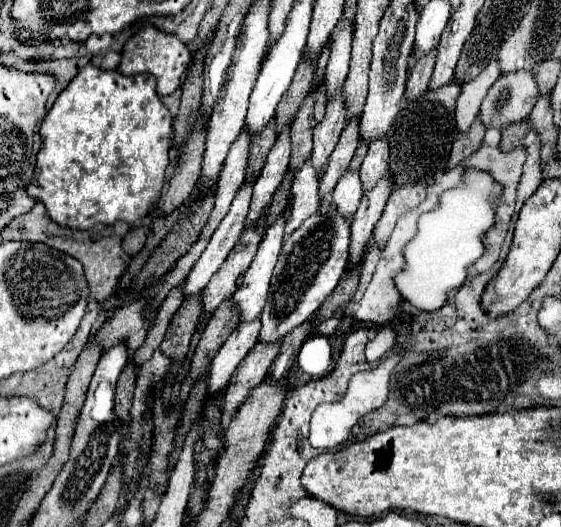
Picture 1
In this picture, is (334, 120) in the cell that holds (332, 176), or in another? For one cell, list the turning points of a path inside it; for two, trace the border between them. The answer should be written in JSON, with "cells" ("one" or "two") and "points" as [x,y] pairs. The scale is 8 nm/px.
{"cells":"two","points":[[322,171],[326,168],[347,122]]}

